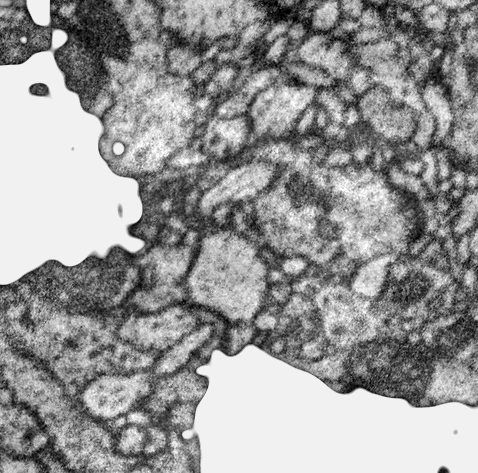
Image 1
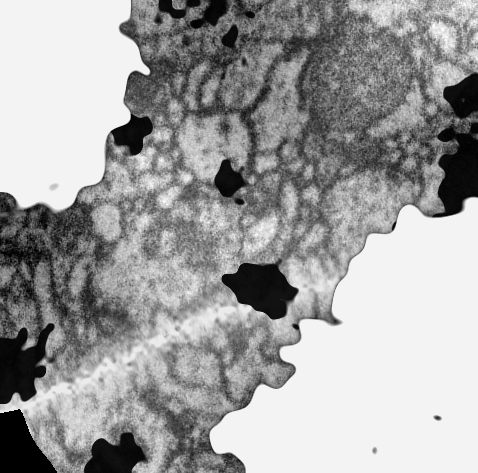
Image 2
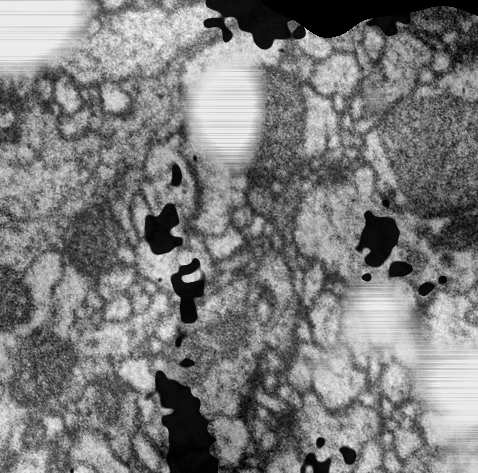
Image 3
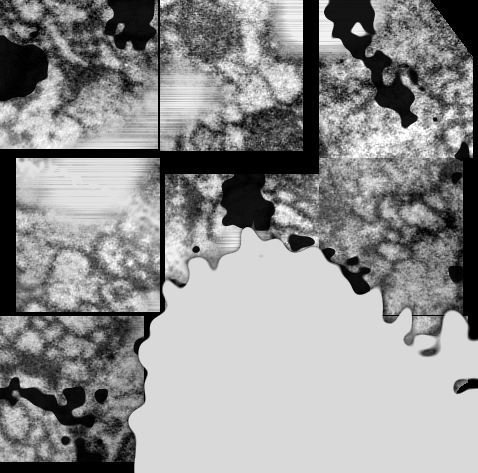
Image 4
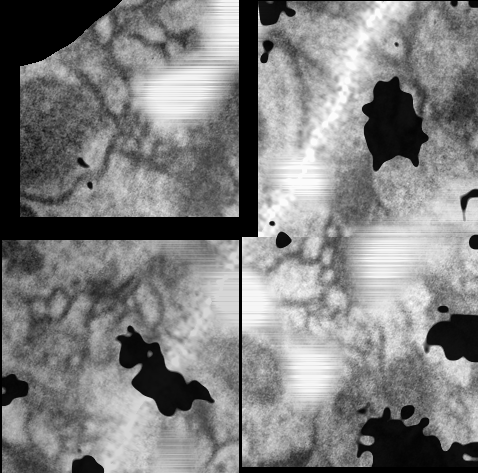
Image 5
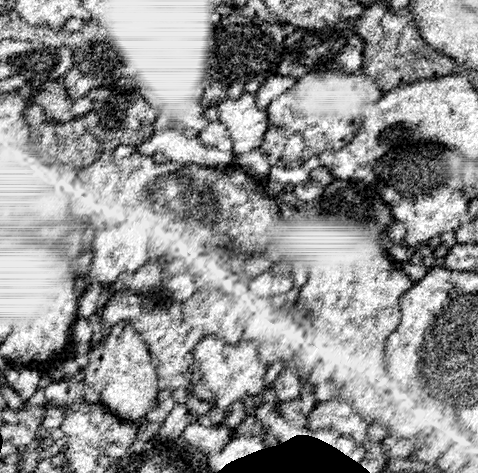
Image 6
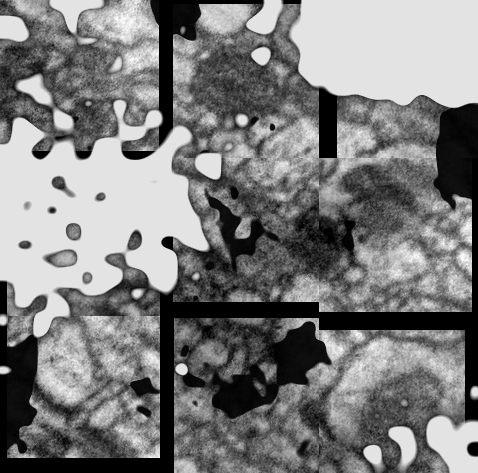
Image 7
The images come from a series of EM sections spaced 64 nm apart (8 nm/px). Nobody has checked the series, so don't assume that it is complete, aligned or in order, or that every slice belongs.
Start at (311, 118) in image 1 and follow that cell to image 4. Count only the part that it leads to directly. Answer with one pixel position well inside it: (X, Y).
(110, 254)

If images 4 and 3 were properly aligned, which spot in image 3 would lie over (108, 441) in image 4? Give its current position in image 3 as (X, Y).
(442, 228)

